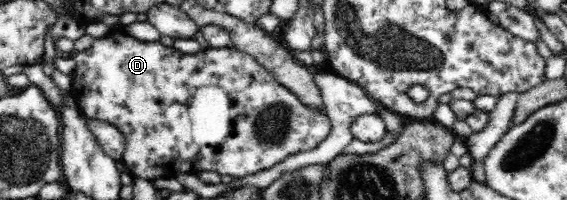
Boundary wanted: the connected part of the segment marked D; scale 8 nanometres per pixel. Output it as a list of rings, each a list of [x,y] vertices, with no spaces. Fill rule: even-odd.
[[[121,29],[94,40],[90,48],[75,51],[72,93],[91,120],[116,126],[126,138],[123,163],[133,177],[149,181],[180,174],[217,172],[236,179],[269,170],[289,156],[311,152],[333,130],[327,111],[309,106],[275,81],[271,71],[254,56],[235,47],[203,47],[193,54],[179,52],[161,41],[139,40]]]

